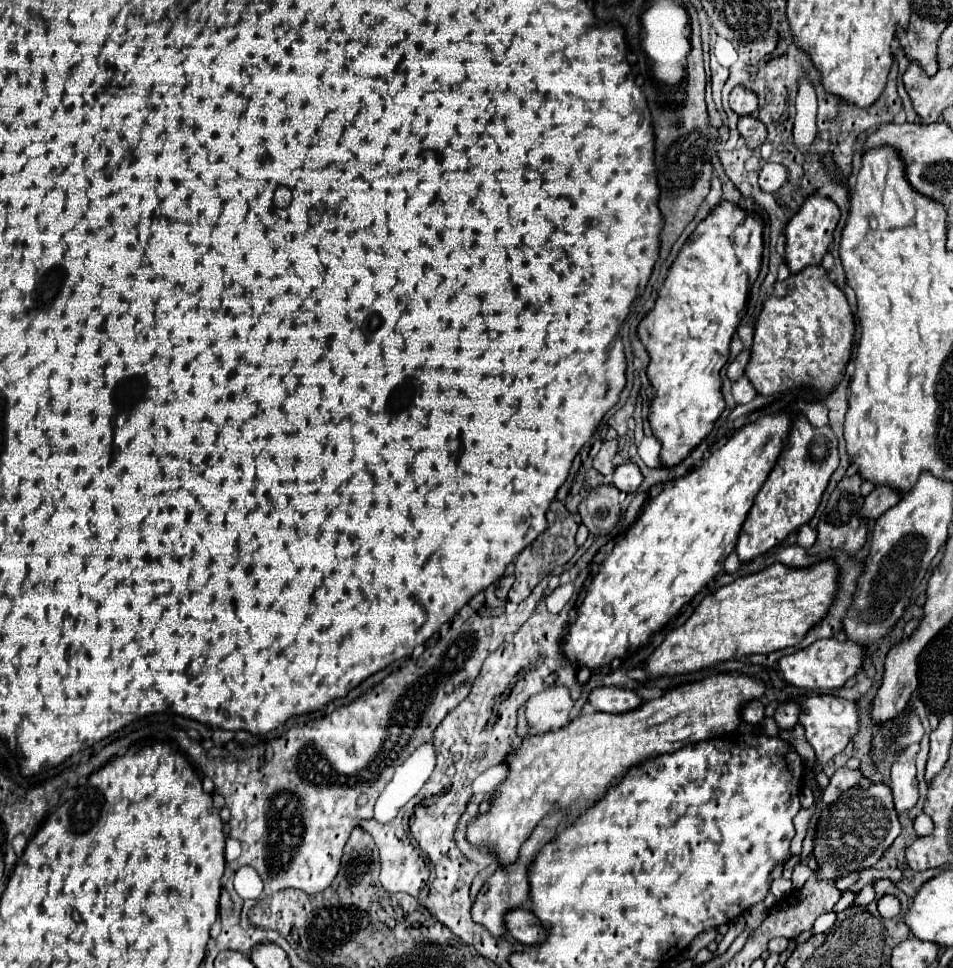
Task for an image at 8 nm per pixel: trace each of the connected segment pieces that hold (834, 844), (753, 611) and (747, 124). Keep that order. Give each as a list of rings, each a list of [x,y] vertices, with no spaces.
[[[886,783],[850,787],[848,791],[840,793],[834,803],[824,807],[818,817],[812,849],[812,855],[818,861],[816,877],[828,879],[872,867],[898,835],[900,821],[892,801],[892,789]]]
[[[832,561],[816,563],[816,565],[812,565],[812,569],[784,569],[784,565],[780,565],[780,563],[772,563],[772,565],[766,567],[766,569],[754,573],[754,575],[738,577],[734,583],[724,585],[724,587],[718,589],[716,593],[704,597],[704,601],[696,607],[696,611],[692,613],[692,617],[690,617],[682,627],[670,631],[670,633],[666,635],[666,639],[662,641],[662,645],[660,645],[660,647],[650,655],[650,659],[646,661],[644,671],[646,671],[648,675],[680,675],[680,673],[696,673],[696,671],[708,669],[708,667],[712,667],[712,665],[716,665],[716,663],[720,663],[720,661],[728,661],[728,659],[734,659],[734,657],[740,657],[740,655],[772,653],[772,651],[784,649],[784,647],[788,647],[788,645],[796,645],[796,643],[800,643],[800,641],[806,637],[808,629],[814,627],[814,625],[816,625],[824,615],[826,615],[826,611],[828,611],[828,607],[830,607],[830,603],[832,603],[832,599],[834,599],[834,593],[836,593],[836,565],[834,565]]]
[[[740,117],[738,121],[738,131],[740,137],[746,141],[748,149],[758,149],[766,141],[766,127],[760,119],[754,117]]]

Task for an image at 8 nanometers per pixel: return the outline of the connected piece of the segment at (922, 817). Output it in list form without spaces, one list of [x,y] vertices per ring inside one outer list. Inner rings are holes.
[[[920,813],[914,819],[914,831],[916,831],[916,835],[928,835],[928,833],[932,833],[932,829],[934,829],[934,823],[932,823],[932,819],[926,813]]]

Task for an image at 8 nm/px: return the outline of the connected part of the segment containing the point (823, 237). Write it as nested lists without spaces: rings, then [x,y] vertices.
[[[812,193],[802,203],[800,211],[790,219],[786,227],[786,263],[792,273],[802,271],[808,265],[818,265],[828,251],[828,245],[832,243],[832,233],[838,225],[838,205],[824,195]]]

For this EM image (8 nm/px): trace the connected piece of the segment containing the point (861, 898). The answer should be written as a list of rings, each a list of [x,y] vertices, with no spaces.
[[[870,883],[870,885],[862,887],[862,891],[856,895],[854,905],[868,905],[868,903],[872,903],[872,901],[874,901],[874,897],[876,897],[876,893],[874,893],[874,885]]]

